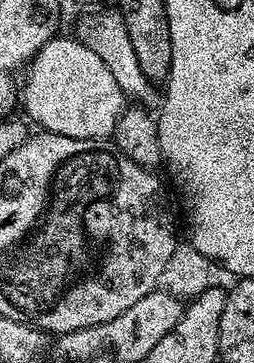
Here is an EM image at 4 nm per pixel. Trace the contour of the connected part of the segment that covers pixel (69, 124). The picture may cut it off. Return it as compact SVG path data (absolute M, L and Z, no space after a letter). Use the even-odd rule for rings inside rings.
M60 34L48 40L28 65L26 75L28 77L22 80L22 108L28 111L27 119L33 125L40 124L36 126L43 131L62 134L66 138L97 142L107 141L107 136L109 139L115 133L120 116L126 107L126 95L114 80L114 75L106 66L106 62L80 38L67 40Z

